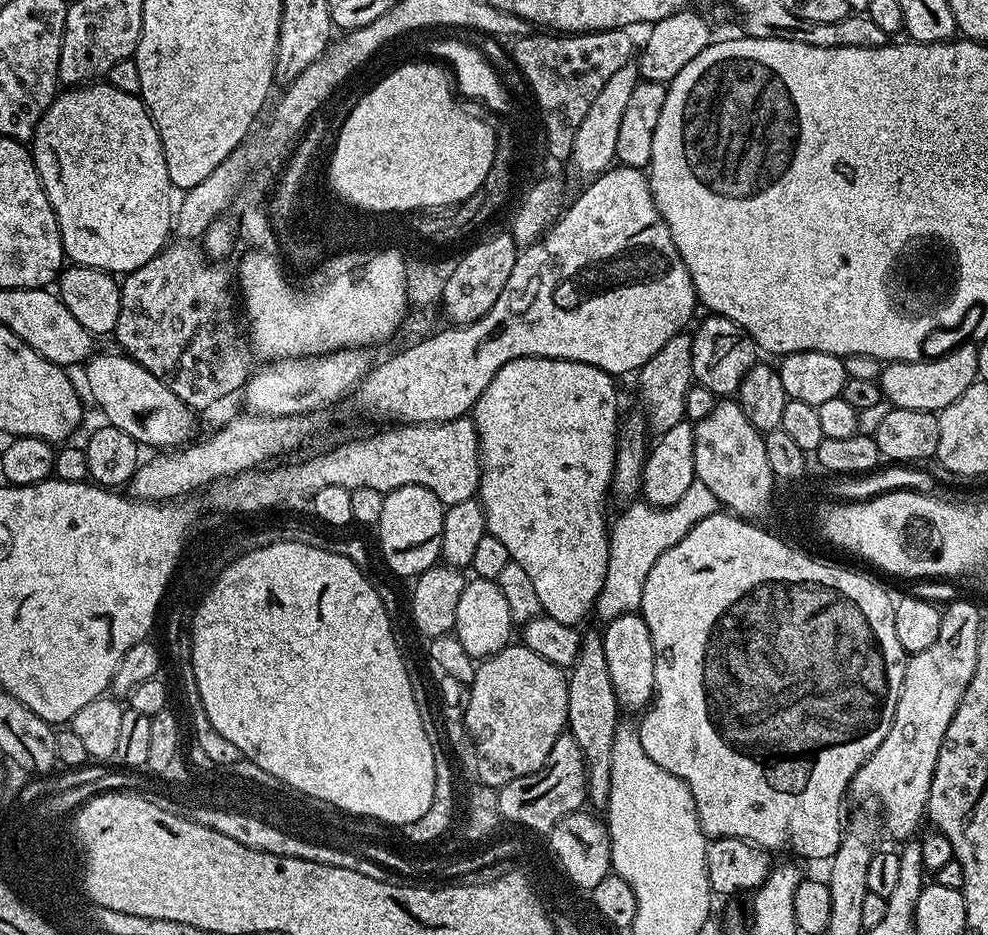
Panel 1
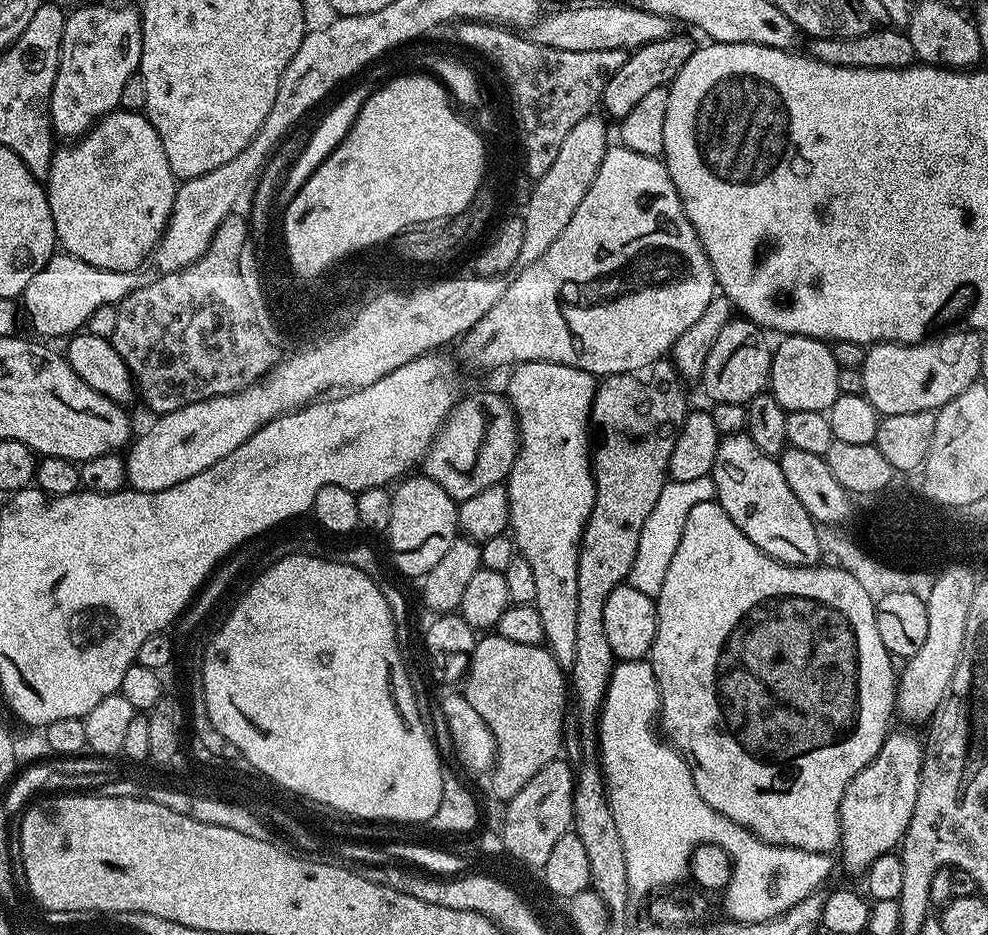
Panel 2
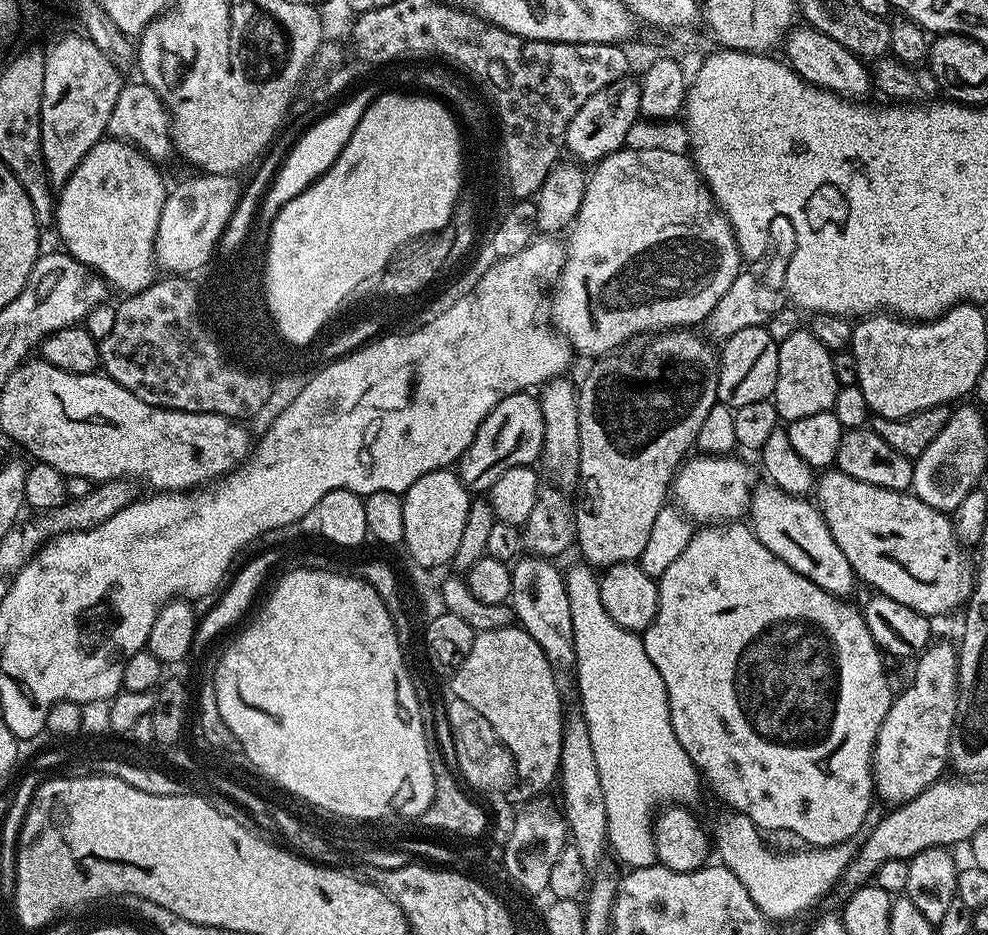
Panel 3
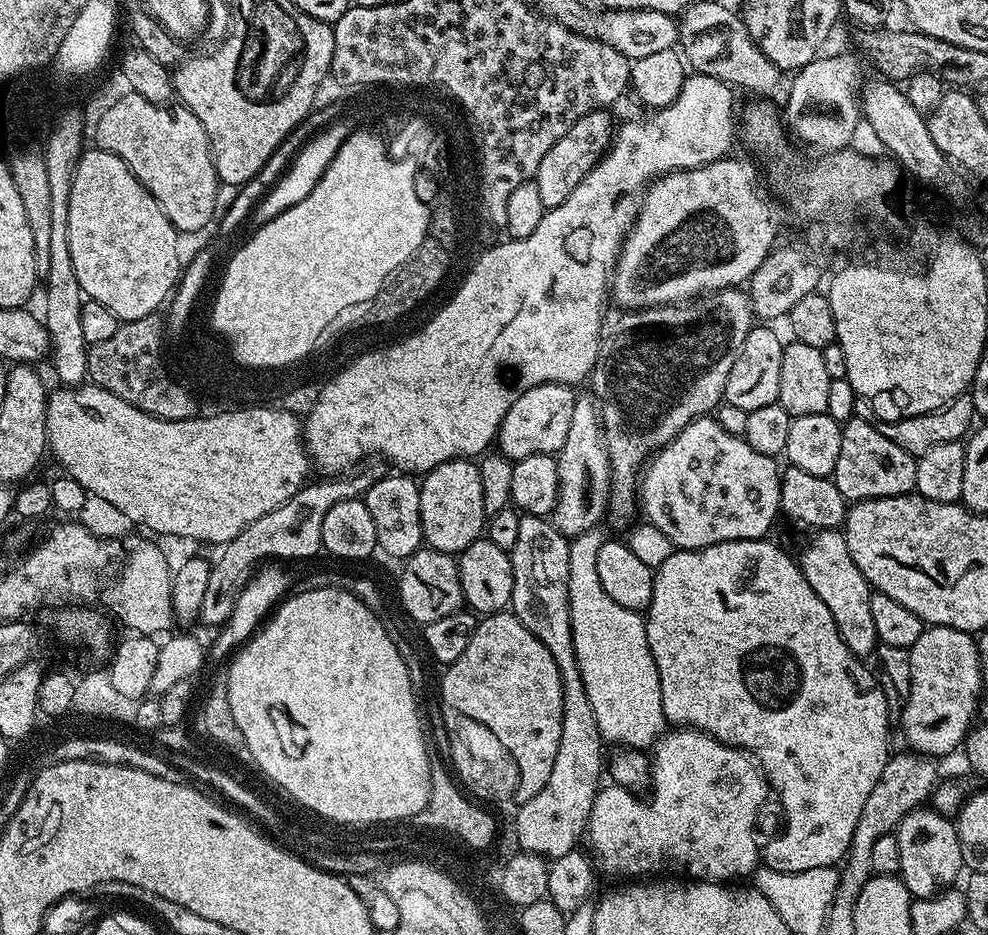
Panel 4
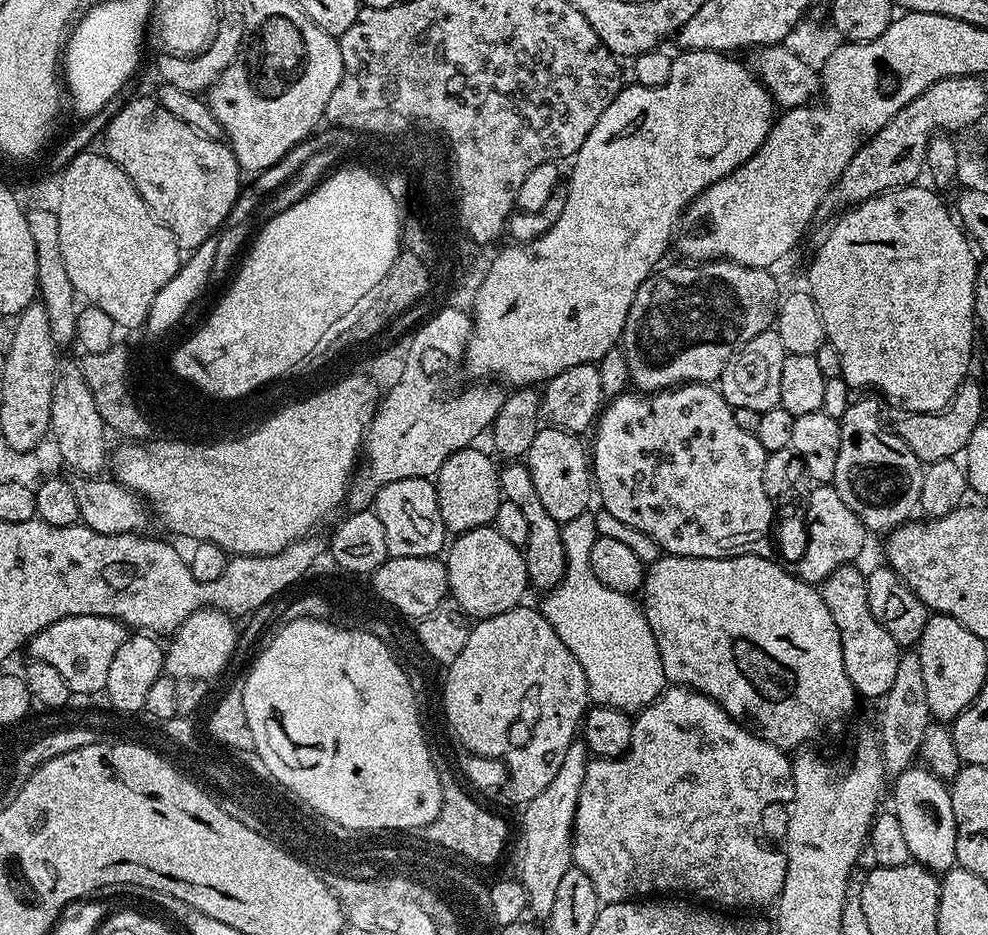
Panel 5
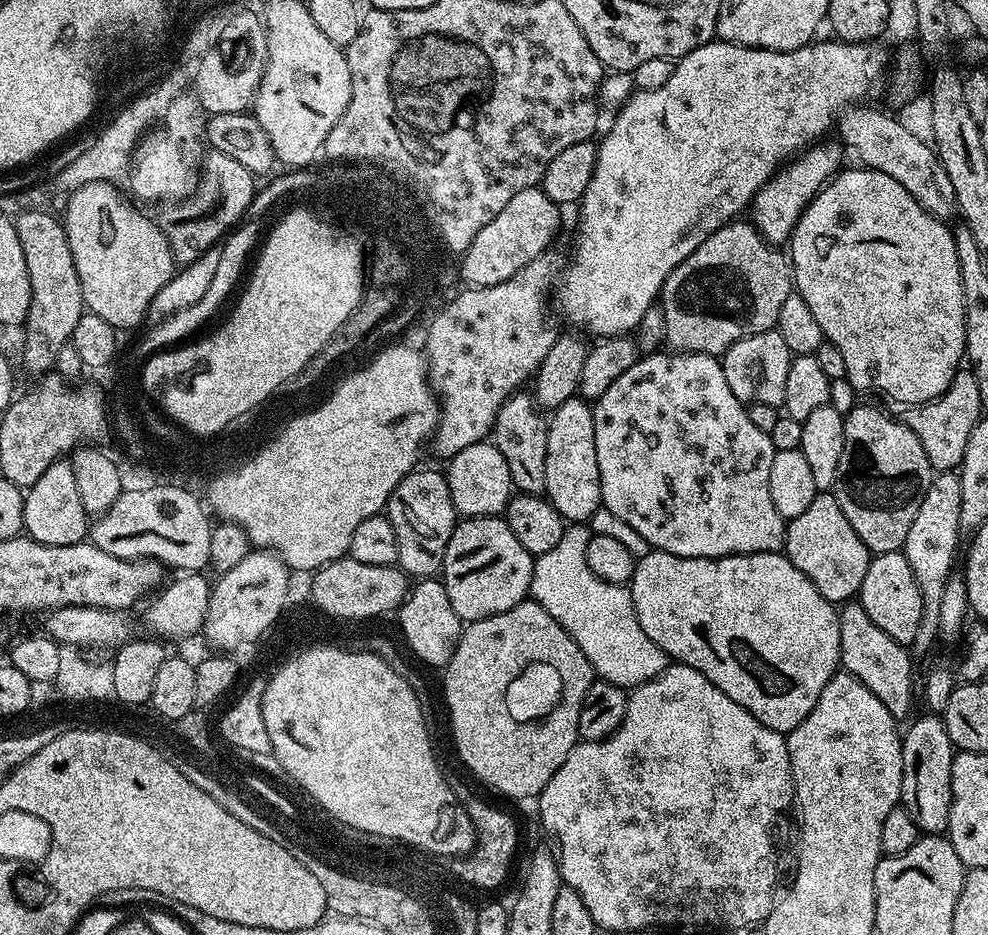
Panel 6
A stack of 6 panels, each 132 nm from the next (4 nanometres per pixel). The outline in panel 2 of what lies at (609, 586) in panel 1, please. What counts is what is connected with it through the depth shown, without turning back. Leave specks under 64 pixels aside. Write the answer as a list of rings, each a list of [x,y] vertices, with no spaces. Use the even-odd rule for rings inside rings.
[[[711,476],[694,478],[690,482],[678,482],[669,479],[662,486],[662,494],[658,494],[658,502],[654,502],[654,510],[650,510],[650,518],[642,525],[642,534],[638,537],[638,554],[634,554],[634,566],[630,566],[630,574],[627,583],[634,586],[634,590],[642,590],[642,594],[653,598],[659,596],[662,590],[662,582],[666,582],[666,570],[670,570],[670,561],[678,550],[678,542],[682,542],[682,530],[686,530],[686,518],[690,518],[690,510],[698,506],[698,502],[710,502],[716,500],[716,487]]]

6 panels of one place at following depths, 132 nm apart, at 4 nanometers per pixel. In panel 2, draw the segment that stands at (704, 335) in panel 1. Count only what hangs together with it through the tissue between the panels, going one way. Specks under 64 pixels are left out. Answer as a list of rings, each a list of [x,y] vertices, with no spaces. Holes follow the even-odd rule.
[[[729,320],[722,334],[718,334],[714,346],[710,346],[710,355],[706,357],[702,385],[709,401],[717,404],[734,402],[747,406],[758,393],[769,387],[774,348],[771,343],[768,345],[767,338],[760,327],[750,320]]]

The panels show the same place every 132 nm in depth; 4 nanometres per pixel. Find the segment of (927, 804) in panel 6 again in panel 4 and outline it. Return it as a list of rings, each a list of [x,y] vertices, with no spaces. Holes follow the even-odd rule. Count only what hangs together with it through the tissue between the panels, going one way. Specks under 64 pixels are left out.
[[[919,806],[905,814],[895,828],[894,835],[902,857],[898,875],[911,896],[917,900],[930,898],[955,885],[952,883],[956,875],[962,872],[964,859],[956,825],[949,817],[931,806]]]

